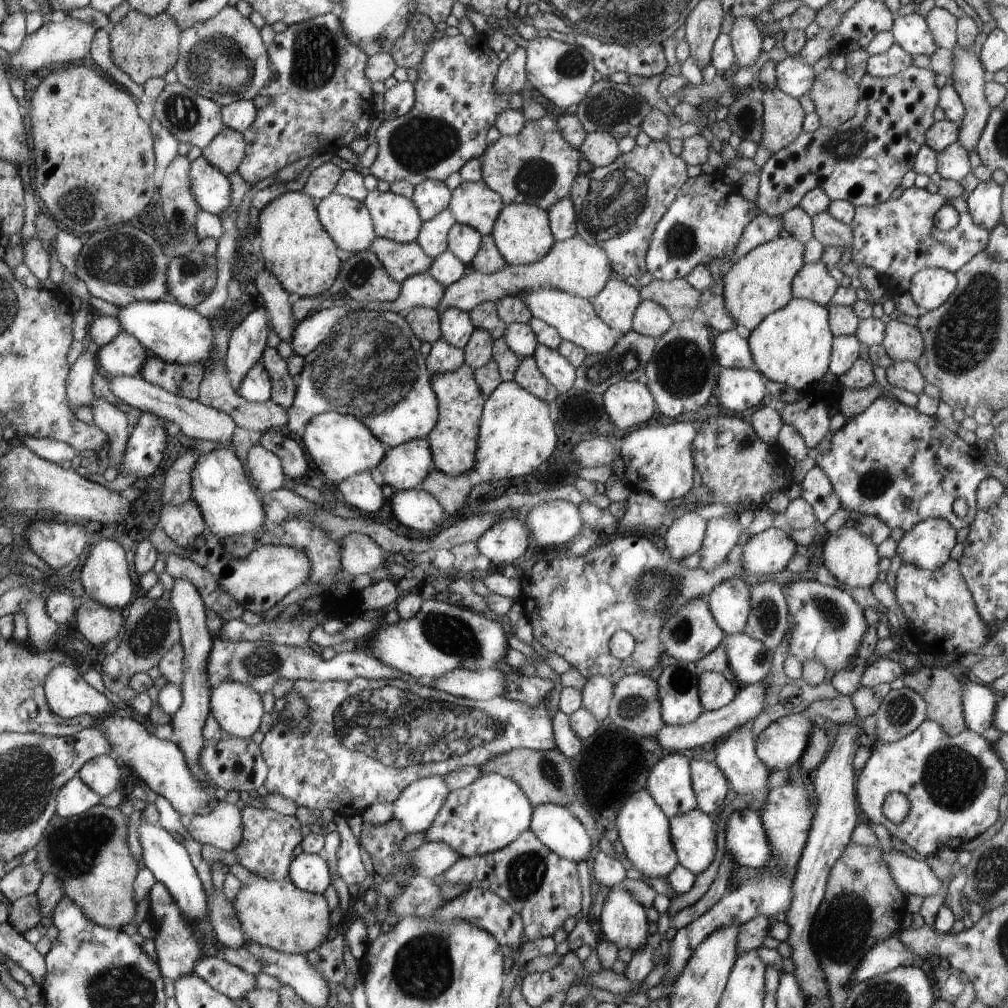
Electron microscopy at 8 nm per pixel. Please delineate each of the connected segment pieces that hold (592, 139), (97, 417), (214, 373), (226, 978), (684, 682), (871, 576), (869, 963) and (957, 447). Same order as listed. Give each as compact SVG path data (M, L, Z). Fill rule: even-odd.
M594 131L587 133L582 146L584 156L593 167L603 167L614 162L622 154L617 140L610 133Z
M97 397L91 406L95 425L103 429L111 438L107 454L110 460L109 464L118 469L123 462L130 434L126 414L122 410L119 410L115 404L109 403L104 399L98 399Z
M229 300L226 309L218 318L211 322L211 328L214 332L215 348L214 359L211 360L211 367L205 370L205 374L200 382L200 398L197 401L205 404L206 406L215 408L216 410L228 413L238 427L250 429L264 433L272 428L283 430L285 422L287 421L287 411L281 406L278 406L271 399L266 402L255 403L247 401L242 398L233 388L226 372L224 359L226 356L226 349L229 345L230 332L230 319L232 314L236 311L234 301Z
M220 956L200 959L193 973L234 1002L242 1003L244 994L254 989L254 975L229 965Z
M678 661L678 664L670 664L656 682L666 724L688 724L705 711L700 702L699 671L695 663Z
M838 527L828 534L822 550L823 565L826 570L844 586L853 588L869 586L876 582L878 576L878 562L880 555L878 545L874 544L867 536L860 534L854 527Z
M898 938L883 940L882 943L868 950L866 958L861 960L860 968L855 972L854 983L851 986L901 966L921 967L924 961L925 959L913 955Z
M877 398L872 401L870 406L867 406L858 416L846 420L845 424L834 435L831 435L831 445L824 453L816 458L815 466L820 469L830 480L835 492L835 495L841 502L841 508L847 511L859 512L862 515L870 515L879 518L885 525L888 525L891 529L900 528L900 530L910 531L916 524L922 523L926 519L942 519L947 520L958 531L960 528L966 528L974 520L976 516L977 506L977 488L980 483L988 477L988 472L983 468L983 454L978 454L974 450L974 446L967 444L957 432L948 430L944 424L940 424L936 418L930 418L929 415L920 414L918 410L914 410L914 407L904 405L896 398ZM962 498L966 500L968 505L968 511L965 516L957 516L953 513L952 504Z

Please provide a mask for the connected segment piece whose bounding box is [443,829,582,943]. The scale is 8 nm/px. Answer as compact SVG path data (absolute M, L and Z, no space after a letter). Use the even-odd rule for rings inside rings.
M530 829L507 847L488 855L460 857L443 872L446 882L482 887L500 895L523 918L523 942L551 936L582 906L576 861L552 852Z

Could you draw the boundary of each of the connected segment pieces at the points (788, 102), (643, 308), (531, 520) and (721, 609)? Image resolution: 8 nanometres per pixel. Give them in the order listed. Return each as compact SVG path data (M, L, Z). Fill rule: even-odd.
M777 87L771 91L764 90L761 103L763 104L763 129L758 146L766 148L771 153L777 153L790 143L794 143L803 133L803 120L806 114L796 97L791 97Z
M643 301L635 312L632 330L657 339L674 327L670 313L656 301Z
M542 499L540 504L533 506L528 512L525 524L531 538L536 538L540 546L558 546L560 542L568 542L580 531L584 532L583 520L577 506L560 499L550 502Z
M742 577L720 583L704 600L724 633L742 633L751 614L751 592Z

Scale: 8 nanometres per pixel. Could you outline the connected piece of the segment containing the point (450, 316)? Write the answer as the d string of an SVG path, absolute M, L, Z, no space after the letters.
M450 307L439 313L439 324L442 338L452 346L464 348L475 332L470 313L456 307Z

